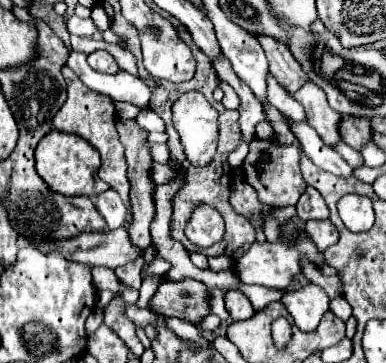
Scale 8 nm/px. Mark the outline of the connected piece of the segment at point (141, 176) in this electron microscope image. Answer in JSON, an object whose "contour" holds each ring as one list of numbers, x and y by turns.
{"contour":[[118,119,116,121,120,141,124,145,124,157,128,165,128,181,130,181,130,209,132,209,132,223,128,225,128,237,136,247,148,247,150,239,150,223,154,219,154,201,152,201,152,189,154,183,150,181,150,167,152,167,152,157,148,153,148,131,144,131,136,121,126,121]]}

